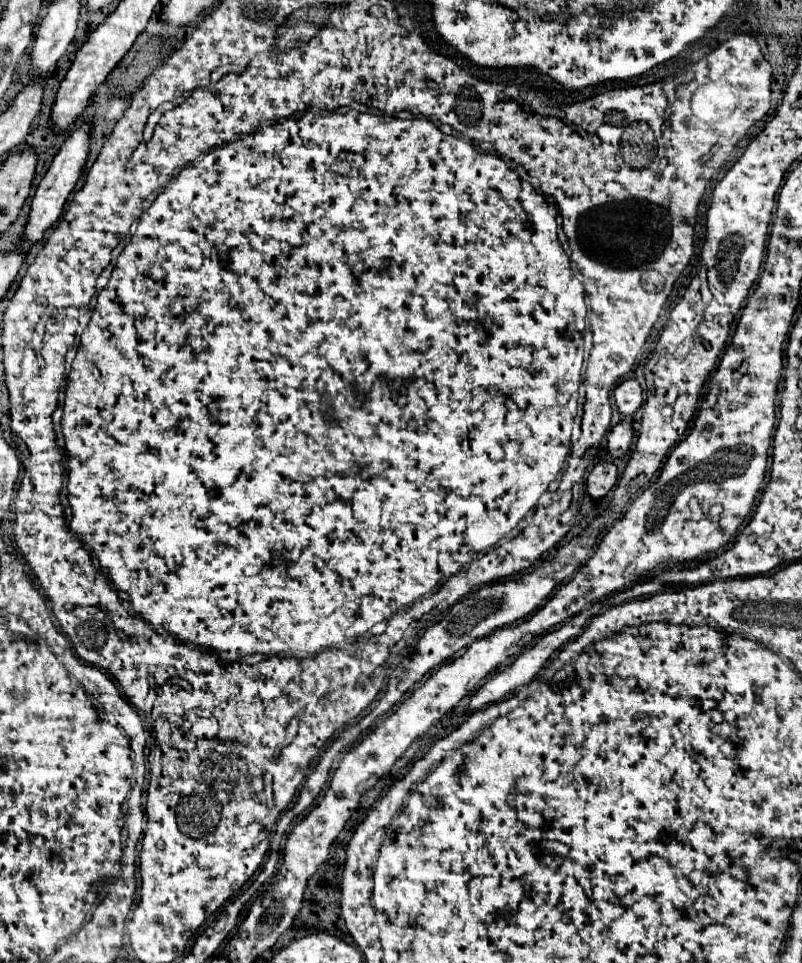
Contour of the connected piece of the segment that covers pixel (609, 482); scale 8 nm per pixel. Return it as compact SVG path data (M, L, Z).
M604 461L604 463L598 463L598 465L588 473L586 489L588 489L590 497L602 499L602 497L616 485L616 479L618 479L618 471L616 471L614 463Z

